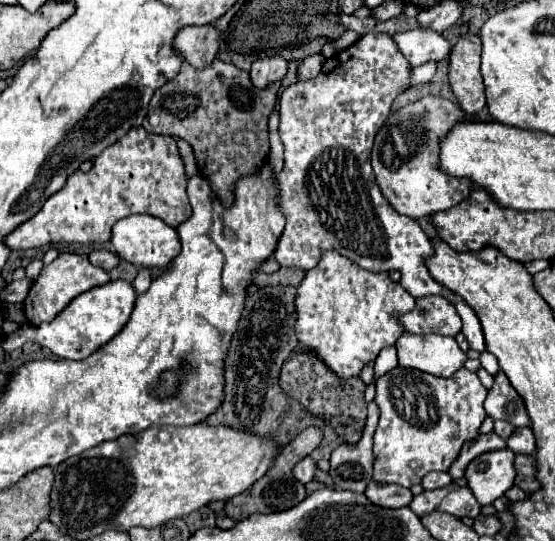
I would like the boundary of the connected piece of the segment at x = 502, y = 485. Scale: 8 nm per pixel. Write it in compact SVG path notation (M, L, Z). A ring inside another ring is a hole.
M503 448L477 456L469 462L465 478L481 504L493 504L515 484L515 452Z

